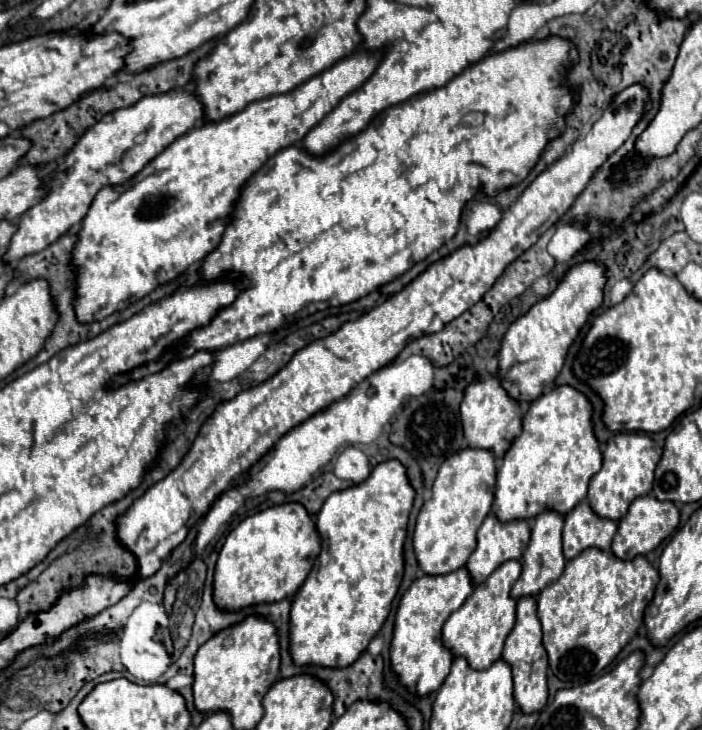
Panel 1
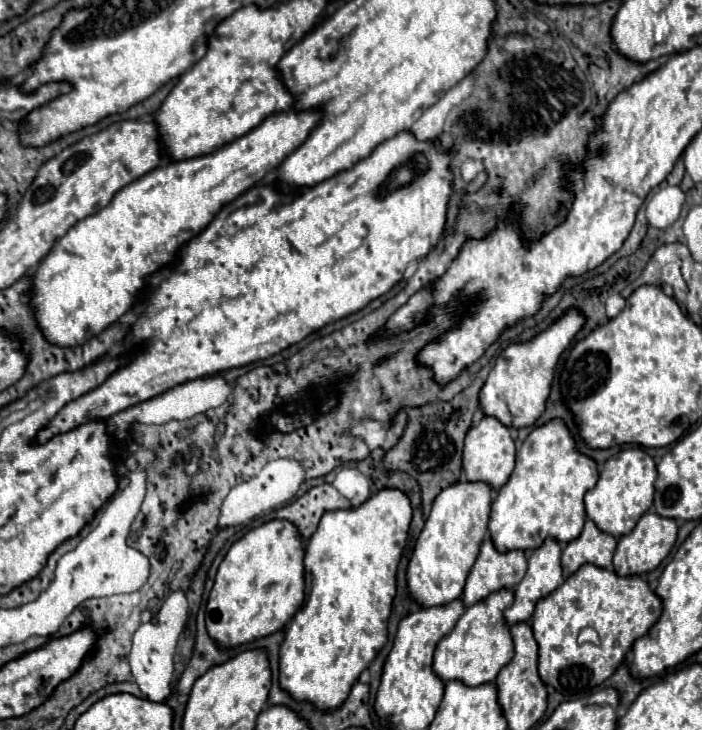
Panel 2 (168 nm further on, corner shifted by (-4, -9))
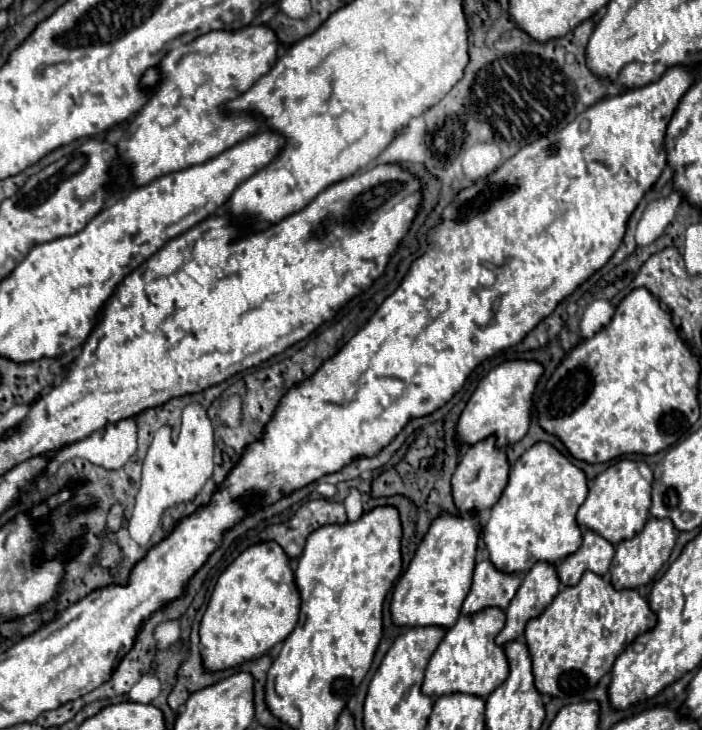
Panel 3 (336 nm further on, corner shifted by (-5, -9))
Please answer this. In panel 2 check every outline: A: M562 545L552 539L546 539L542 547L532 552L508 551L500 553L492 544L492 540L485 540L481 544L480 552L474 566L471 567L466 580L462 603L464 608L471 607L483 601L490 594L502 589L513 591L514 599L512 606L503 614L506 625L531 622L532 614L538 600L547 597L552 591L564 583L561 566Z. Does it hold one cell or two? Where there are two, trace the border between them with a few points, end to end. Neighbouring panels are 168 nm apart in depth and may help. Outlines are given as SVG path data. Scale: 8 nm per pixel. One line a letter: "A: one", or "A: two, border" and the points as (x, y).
A: two, border (526, 553), (525, 572), (513, 590)

